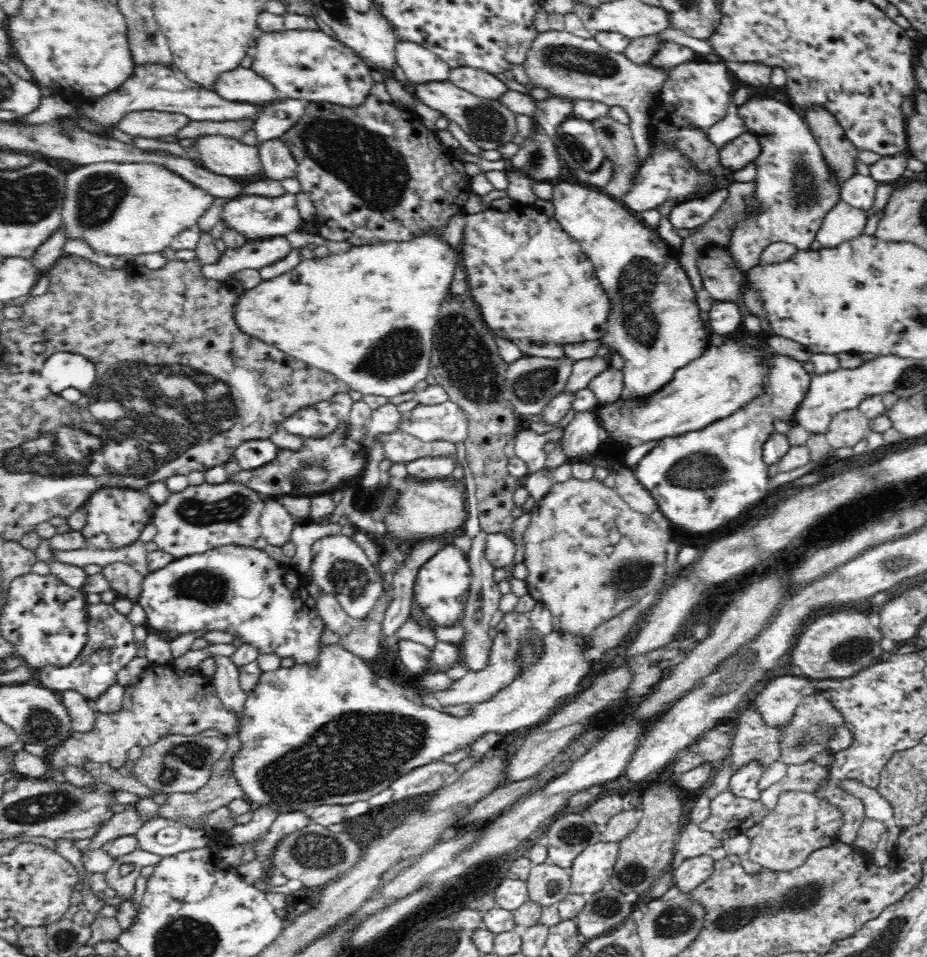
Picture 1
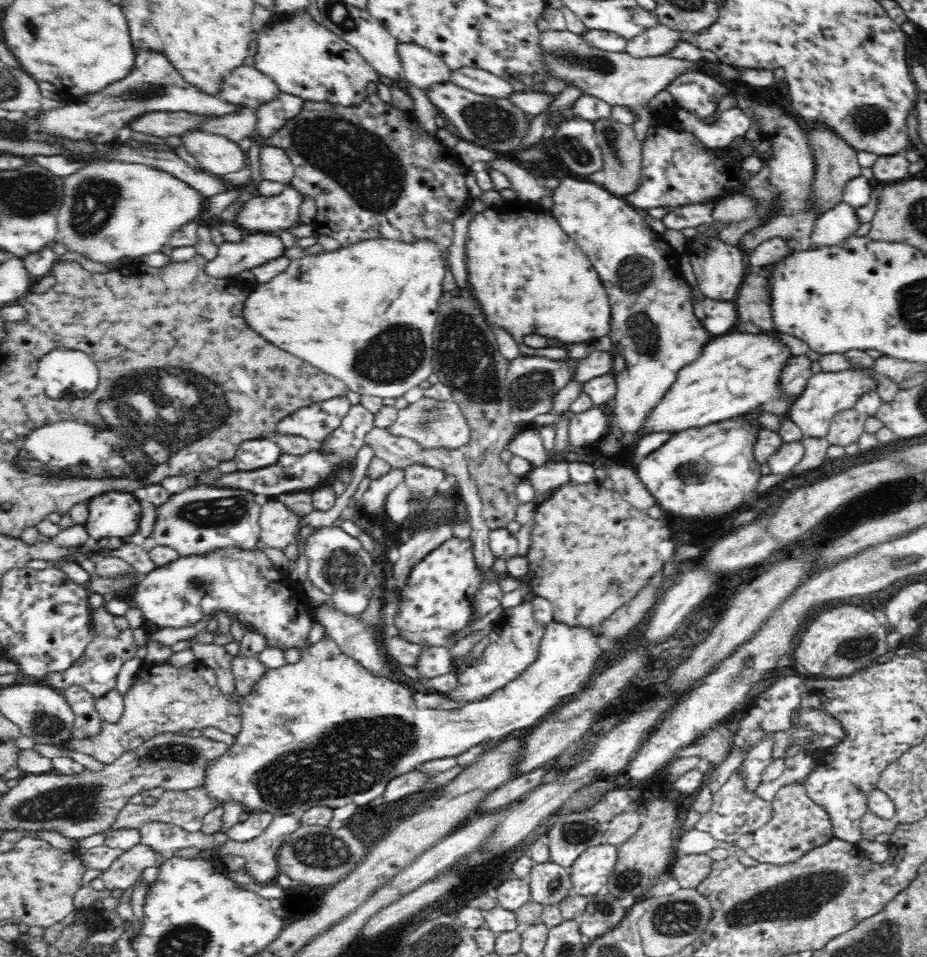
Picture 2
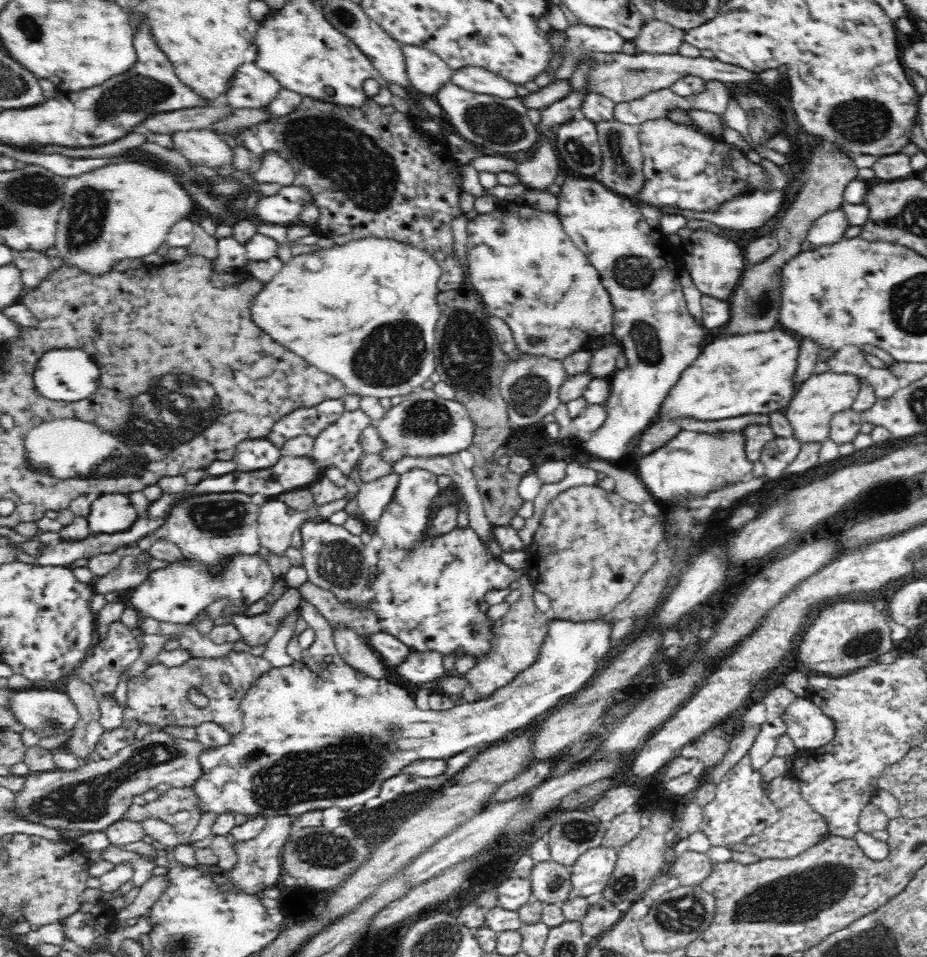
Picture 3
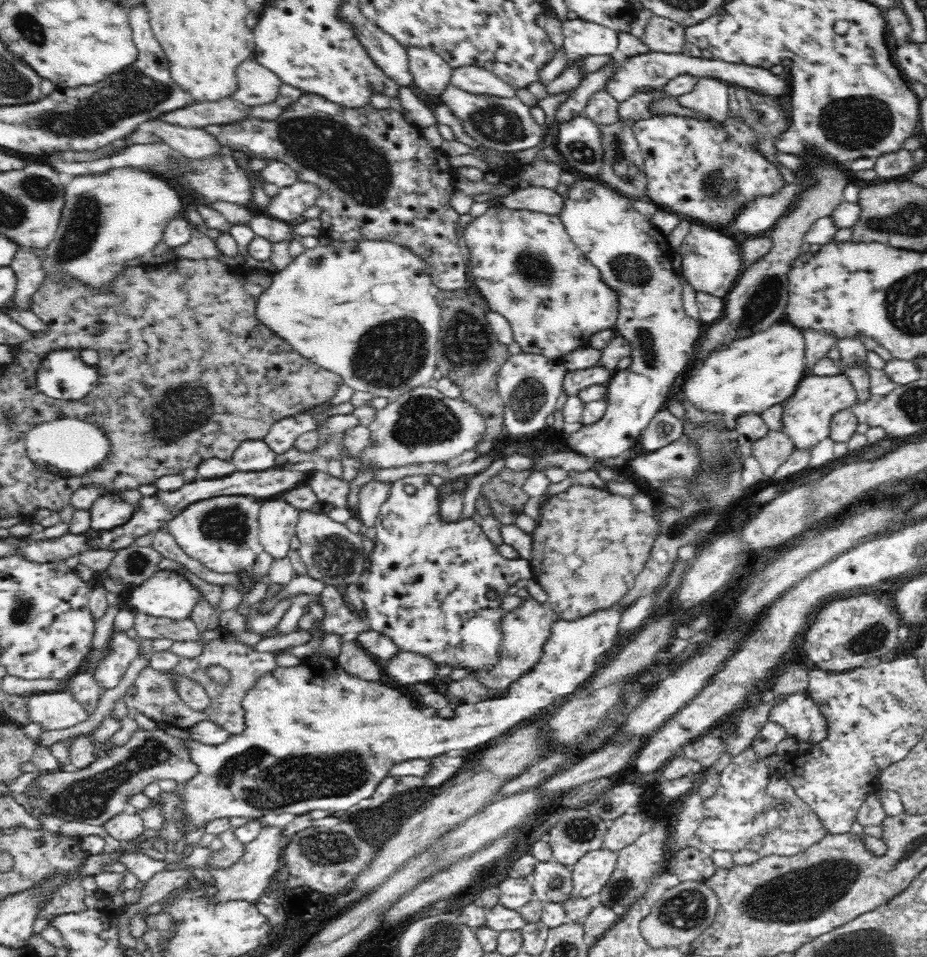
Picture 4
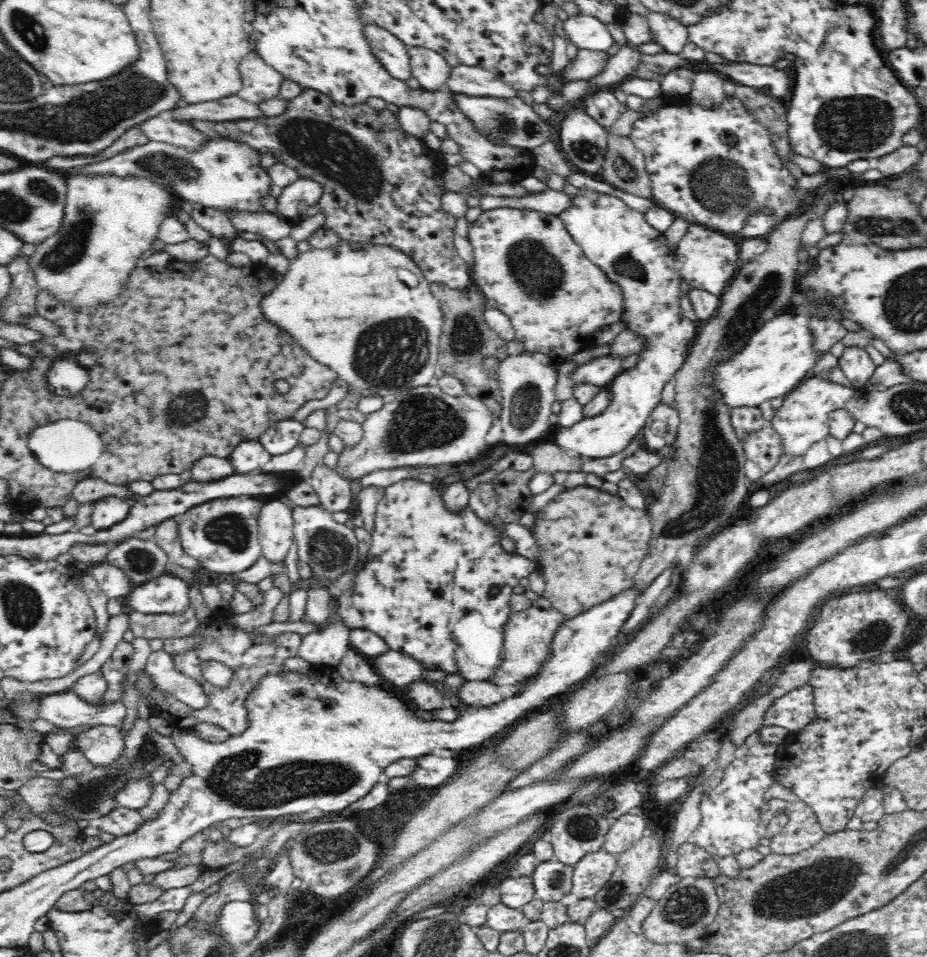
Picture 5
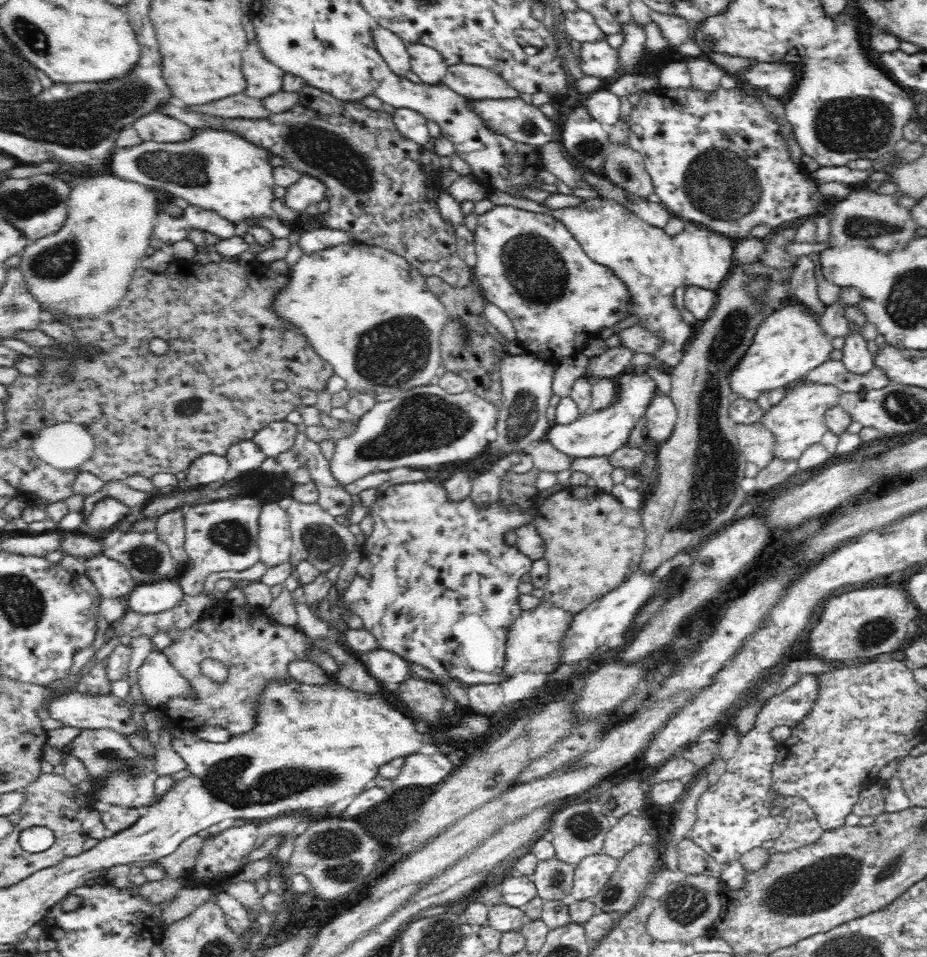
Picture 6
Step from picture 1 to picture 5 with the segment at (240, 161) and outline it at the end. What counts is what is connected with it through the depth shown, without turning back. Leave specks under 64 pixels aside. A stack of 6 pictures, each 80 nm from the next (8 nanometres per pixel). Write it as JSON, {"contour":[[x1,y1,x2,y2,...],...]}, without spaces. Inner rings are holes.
{"contour":[[162,114,144,119,139,126,142,134,151,141,188,147,188,149,195,149,204,142,204,134,192,128,188,122,168,118]]}

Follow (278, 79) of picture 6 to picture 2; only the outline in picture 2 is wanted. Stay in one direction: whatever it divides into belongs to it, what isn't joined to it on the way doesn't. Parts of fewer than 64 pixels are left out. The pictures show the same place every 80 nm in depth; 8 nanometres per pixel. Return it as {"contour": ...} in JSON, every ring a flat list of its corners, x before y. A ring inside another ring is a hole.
{"contour":[[240,66,225,78,218,96,236,107,256,109,274,100,281,91,272,78,252,66]]}

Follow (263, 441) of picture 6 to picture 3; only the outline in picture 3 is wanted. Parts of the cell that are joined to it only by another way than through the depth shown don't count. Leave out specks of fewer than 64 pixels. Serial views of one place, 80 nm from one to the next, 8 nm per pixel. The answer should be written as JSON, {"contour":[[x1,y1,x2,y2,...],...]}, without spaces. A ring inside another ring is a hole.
{"contour":[[342,399,325,400,310,408,296,409,275,422,270,434,265,438,283,451,284,444,298,435,310,435,315,438,322,428,334,422,342,411,346,411]]}

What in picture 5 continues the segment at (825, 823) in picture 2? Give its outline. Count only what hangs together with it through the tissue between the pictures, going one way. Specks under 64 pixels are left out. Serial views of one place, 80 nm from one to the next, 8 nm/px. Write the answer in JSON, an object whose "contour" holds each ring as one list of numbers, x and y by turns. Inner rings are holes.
{"contour":[[778,783,768,790,766,798,786,800,782,812,788,815,788,822,782,830,771,838,766,851,778,854,796,854,818,844,824,838,825,831,817,821,813,810,790,791,780,787]]}

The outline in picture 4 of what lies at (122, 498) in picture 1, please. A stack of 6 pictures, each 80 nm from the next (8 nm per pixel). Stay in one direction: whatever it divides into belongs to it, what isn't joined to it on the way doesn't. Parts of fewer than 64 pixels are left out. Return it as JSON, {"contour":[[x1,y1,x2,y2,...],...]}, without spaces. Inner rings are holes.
{"contour":[[117,494,101,496,92,503,89,510,91,514,91,529,105,530,116,528,131,520,135,506,124,502]]}

